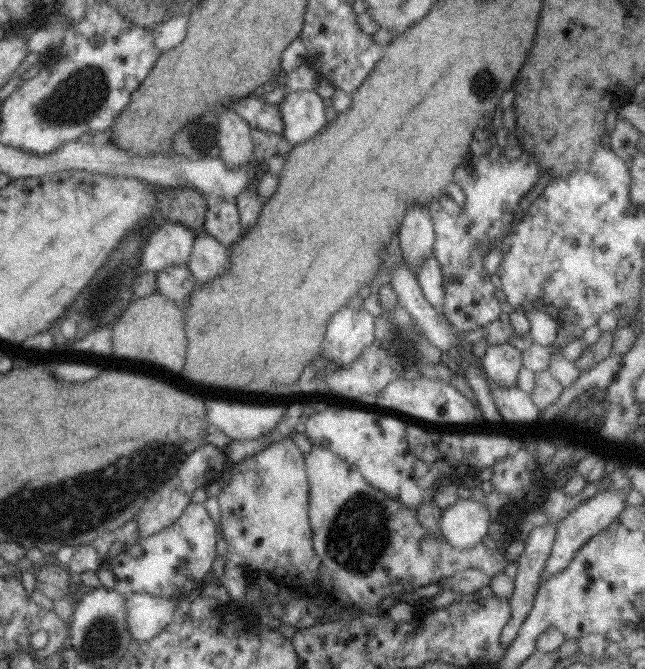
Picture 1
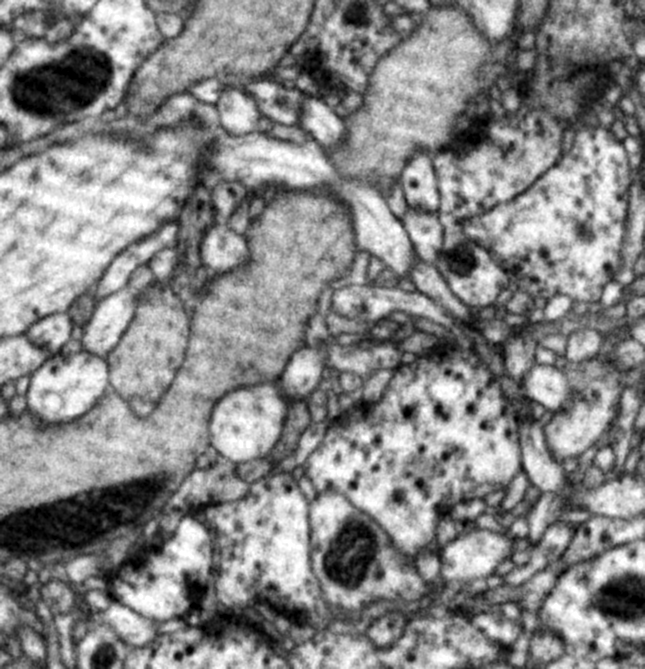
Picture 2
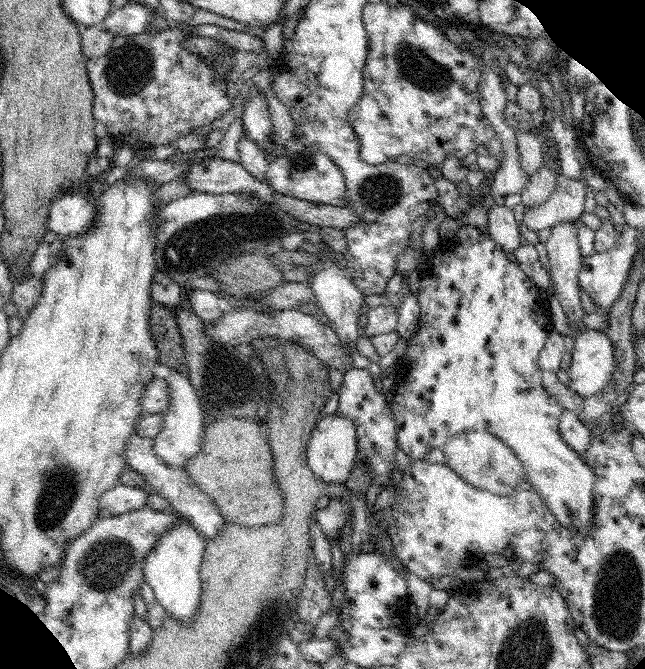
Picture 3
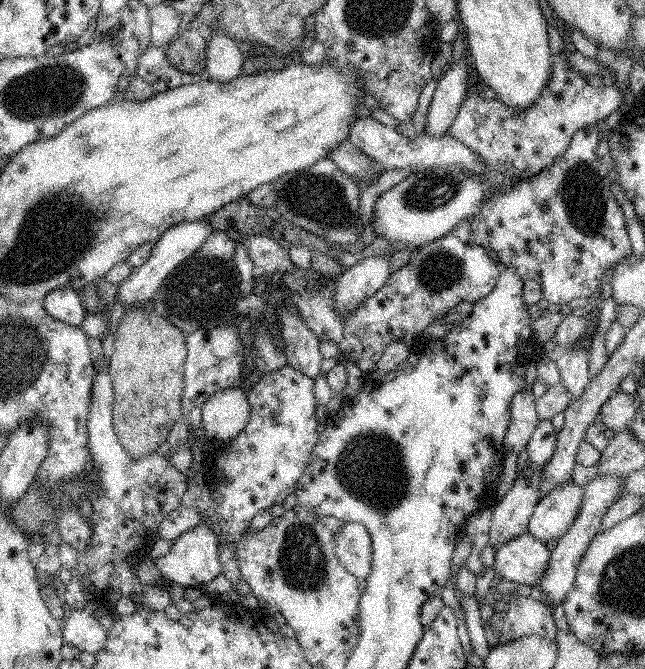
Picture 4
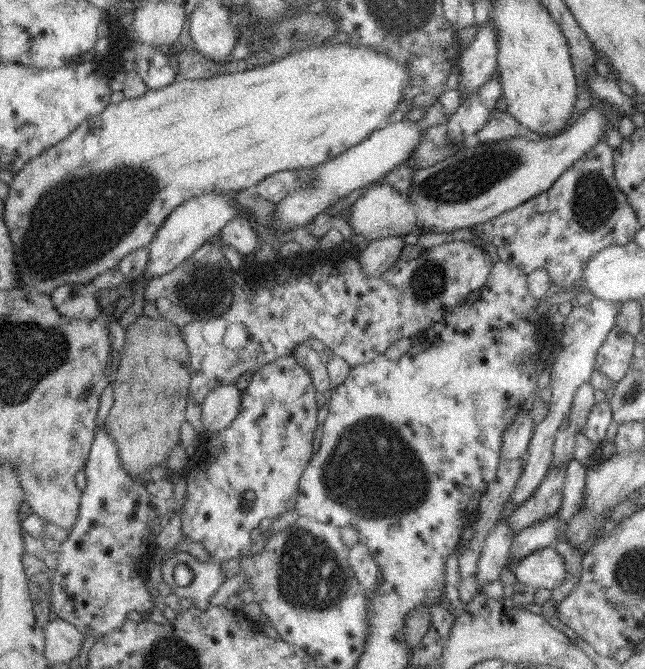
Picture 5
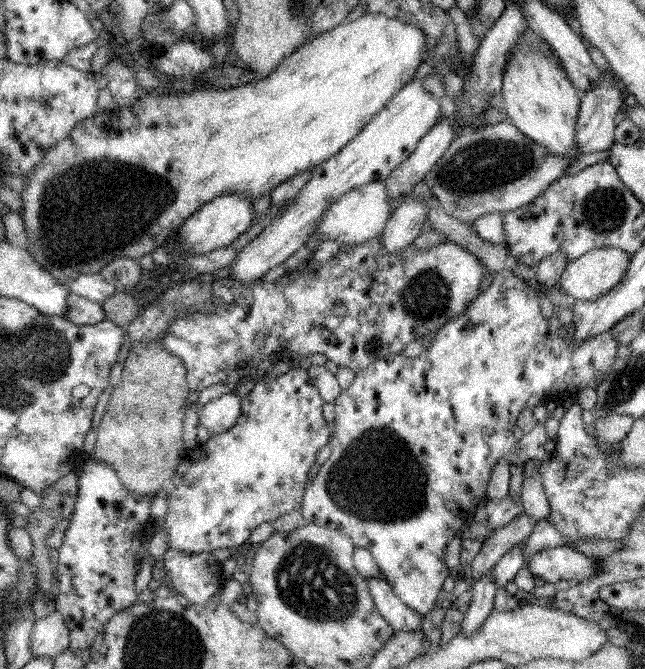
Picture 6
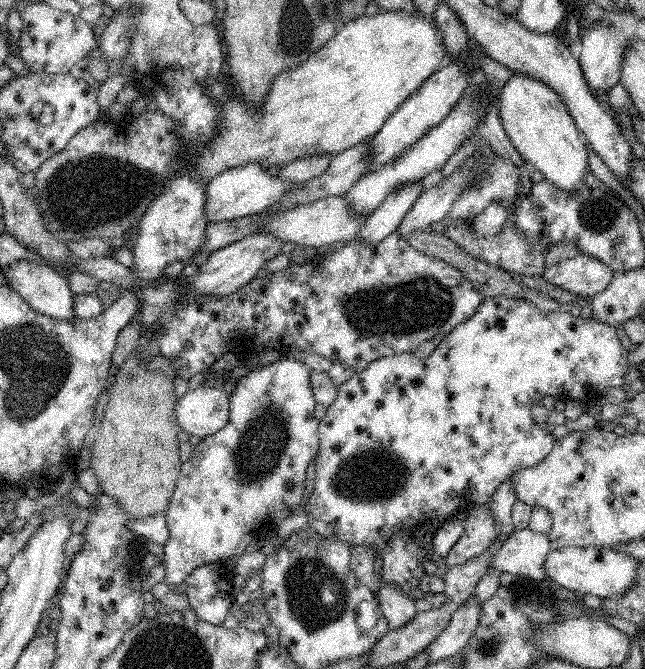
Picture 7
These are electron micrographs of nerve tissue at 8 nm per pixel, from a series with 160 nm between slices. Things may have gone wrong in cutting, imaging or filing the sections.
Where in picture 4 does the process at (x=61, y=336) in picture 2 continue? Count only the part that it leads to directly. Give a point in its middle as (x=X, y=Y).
(x=66, y=305)

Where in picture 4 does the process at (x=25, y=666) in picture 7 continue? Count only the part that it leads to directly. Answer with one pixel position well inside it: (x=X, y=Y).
(x=81, y=629)

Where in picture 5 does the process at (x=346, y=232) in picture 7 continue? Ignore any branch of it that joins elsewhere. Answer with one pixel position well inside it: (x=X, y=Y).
(x=482, y=182)

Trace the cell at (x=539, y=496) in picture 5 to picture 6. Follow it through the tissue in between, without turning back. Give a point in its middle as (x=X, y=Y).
(x=491, y=552)

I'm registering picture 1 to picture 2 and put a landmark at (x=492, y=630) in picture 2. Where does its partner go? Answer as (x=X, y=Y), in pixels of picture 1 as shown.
(x=503, y=609)

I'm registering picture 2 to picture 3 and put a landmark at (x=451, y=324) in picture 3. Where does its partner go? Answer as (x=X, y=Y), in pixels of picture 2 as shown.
(x=414, y=413)

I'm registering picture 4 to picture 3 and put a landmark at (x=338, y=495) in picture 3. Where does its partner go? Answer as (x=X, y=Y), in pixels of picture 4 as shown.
(x=212, y=459)

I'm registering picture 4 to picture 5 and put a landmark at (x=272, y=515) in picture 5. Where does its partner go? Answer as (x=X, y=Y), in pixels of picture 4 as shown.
(x=270, y=512)

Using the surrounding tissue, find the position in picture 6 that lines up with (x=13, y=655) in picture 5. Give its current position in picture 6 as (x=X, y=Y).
(x=18, y=638)

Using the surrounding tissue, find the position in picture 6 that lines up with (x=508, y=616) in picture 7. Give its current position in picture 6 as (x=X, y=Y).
(x=512, y=617)

